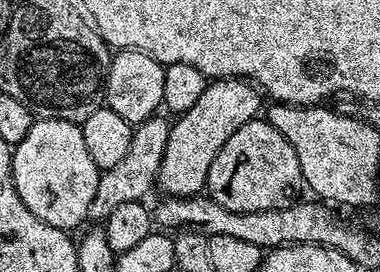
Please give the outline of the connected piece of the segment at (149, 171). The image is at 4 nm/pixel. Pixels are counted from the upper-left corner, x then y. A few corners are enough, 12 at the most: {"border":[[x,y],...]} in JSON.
{"border":[[169,120],[133,130],[130,149],[100,172],[88,219],[141,201],[160,178]]}

